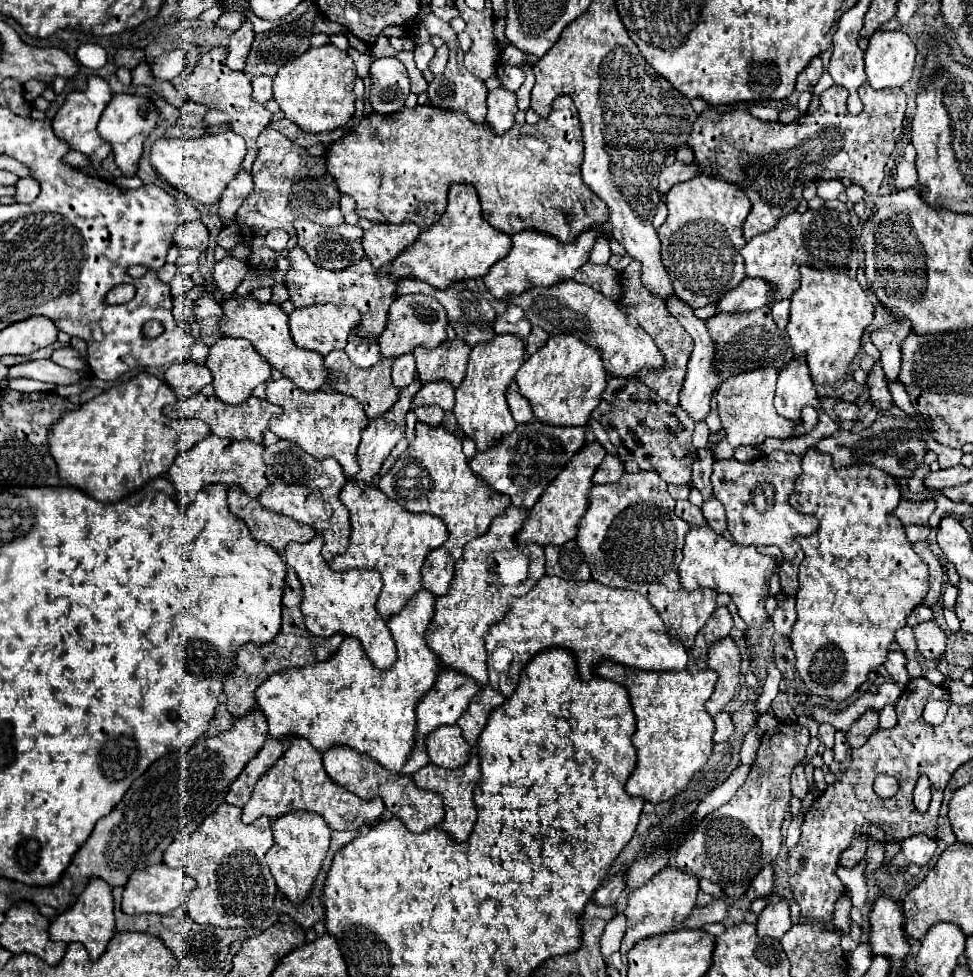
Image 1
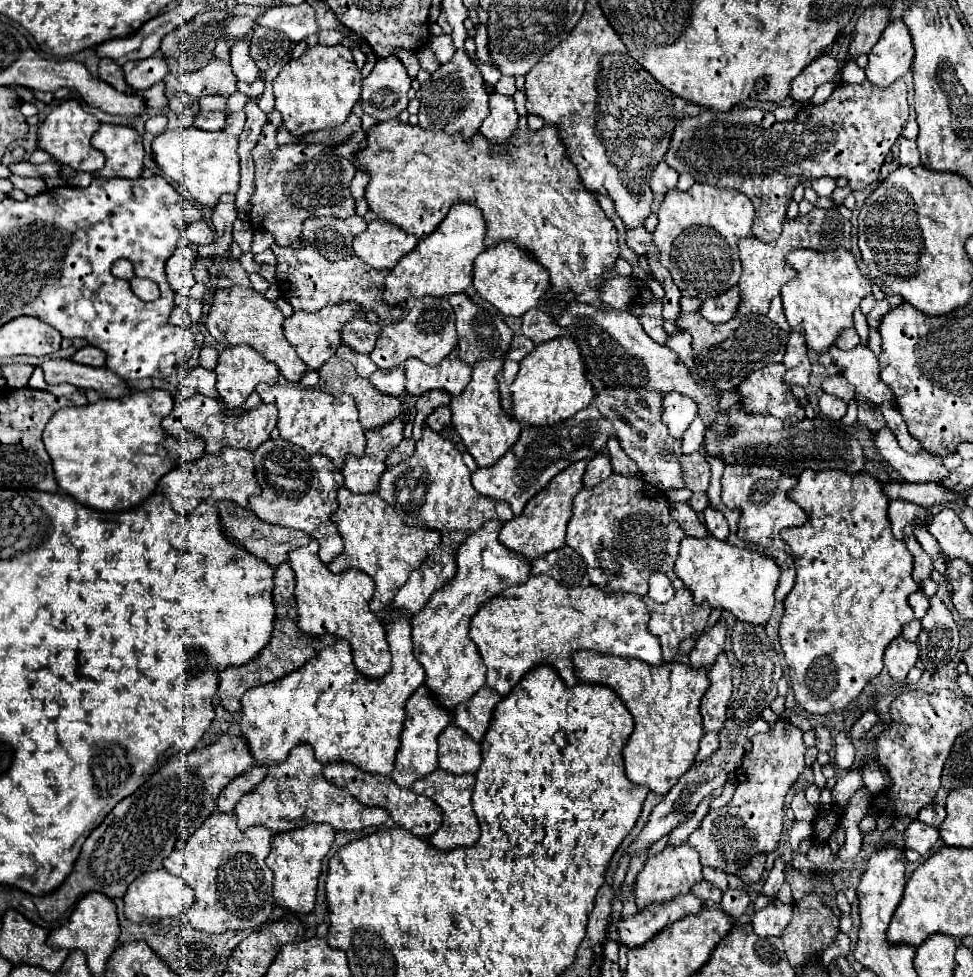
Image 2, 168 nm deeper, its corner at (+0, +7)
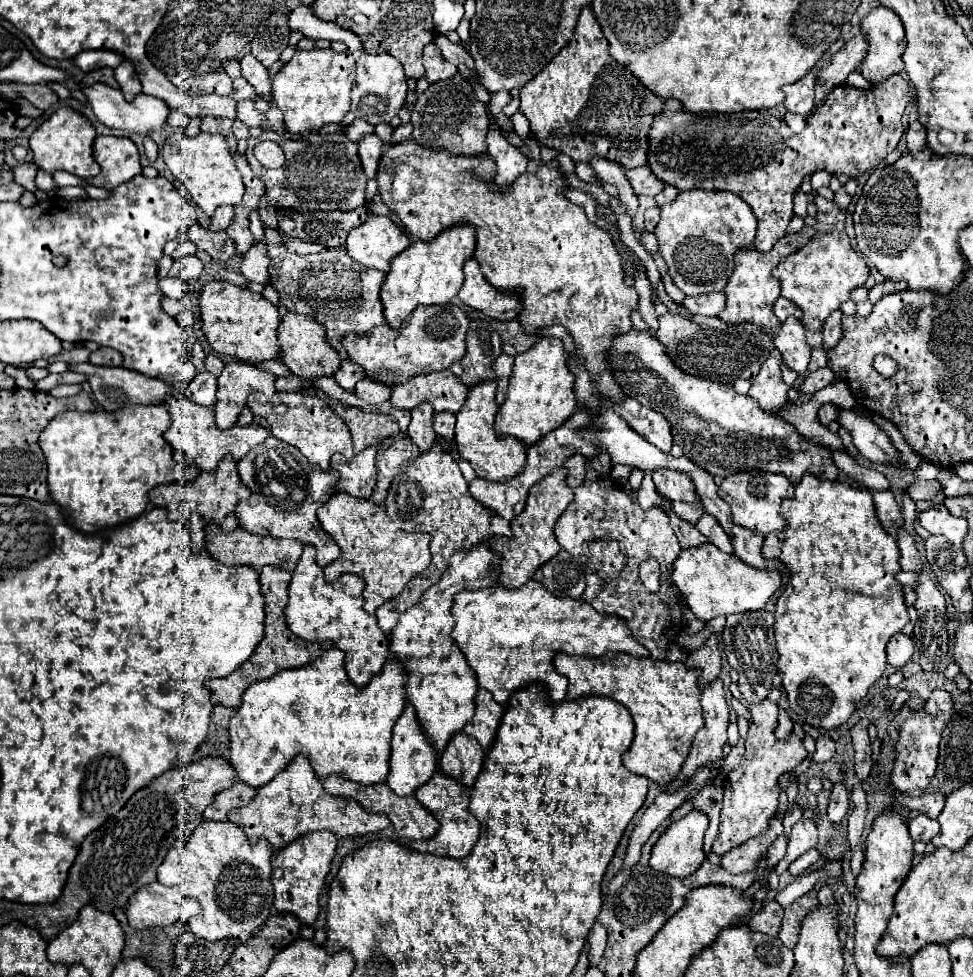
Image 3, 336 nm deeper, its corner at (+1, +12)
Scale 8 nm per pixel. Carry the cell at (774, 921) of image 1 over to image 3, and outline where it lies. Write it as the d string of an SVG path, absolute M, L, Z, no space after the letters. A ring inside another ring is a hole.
M771 900L761 908L761 912L753 914L753 918L749 920L749 926L755 932L767 934L767 936L777 936L779 928L781 928L781 920L783 920L783 908L775 900Z

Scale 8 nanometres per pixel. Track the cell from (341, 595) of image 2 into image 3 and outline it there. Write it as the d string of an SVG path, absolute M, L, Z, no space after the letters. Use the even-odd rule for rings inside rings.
M305 546L297 568L293 570L289 602L285 606L287 626L295 636L307 642L331 640L345 652L347 676L359 688L367 686L389 658L389 638L379 630L375 616L369 616L363 610L363 590L365 582L355 574L343 574L337 582L329 584L323 576L323 568L315 562L315 548Z

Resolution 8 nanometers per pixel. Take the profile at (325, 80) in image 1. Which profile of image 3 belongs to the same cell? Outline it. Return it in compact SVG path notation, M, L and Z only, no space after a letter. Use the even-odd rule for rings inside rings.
M331 48L297 50L293 58L273 78L273 102L283 112L285 128L291 134L317 130L325 124L339 124L351 104L351 86L355 80L355 56L351 52L333 52Z

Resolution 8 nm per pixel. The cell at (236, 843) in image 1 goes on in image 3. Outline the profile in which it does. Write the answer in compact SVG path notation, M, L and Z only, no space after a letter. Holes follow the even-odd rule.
M201 822L185 846L180 846L180 841L173 844L157 872L157 880L165 886L177 886L201 904L201 914L189 920L189 930L197 938L209 942L243 938L255 934L275 914L269 880L271 856L273 848L267 846L267 840L251 844L243 828L233 822Z

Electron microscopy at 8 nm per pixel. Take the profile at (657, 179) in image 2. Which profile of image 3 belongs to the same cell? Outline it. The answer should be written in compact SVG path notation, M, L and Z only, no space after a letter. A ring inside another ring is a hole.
M647 166L627 170L625 176L627 176L627 180L631 182L631 186L633 186L633 190L637 195L655 197L657 194L662 192L663 188L666 186L664 182L653 177L651 170L649 170Z

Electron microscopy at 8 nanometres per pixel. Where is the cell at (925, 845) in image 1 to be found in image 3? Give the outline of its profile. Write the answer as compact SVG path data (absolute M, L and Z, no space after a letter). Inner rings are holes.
M919 814L917 818L909 820L909 830L911 830L911 838L917 842L931 842L931 838L939 832L939 822L933 818L927 818L923 814Z

